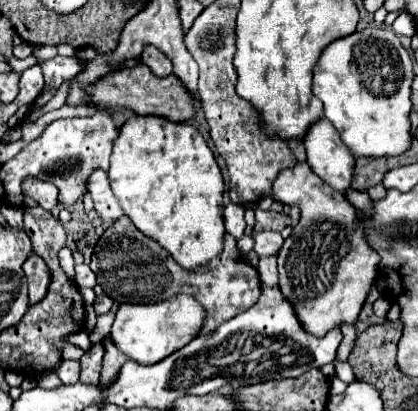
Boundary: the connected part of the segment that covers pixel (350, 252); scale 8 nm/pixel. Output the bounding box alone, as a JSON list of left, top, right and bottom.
[272,162,380,336]

